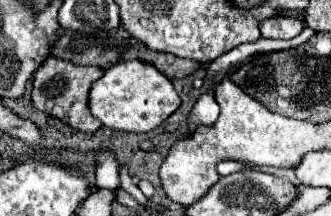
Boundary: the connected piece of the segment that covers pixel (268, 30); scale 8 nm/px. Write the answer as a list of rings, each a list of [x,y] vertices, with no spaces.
[[[273,17],[265,19],[261,25],[261,35],[267,39],[293,39],[305,29],[305,21],[301,17]]]

